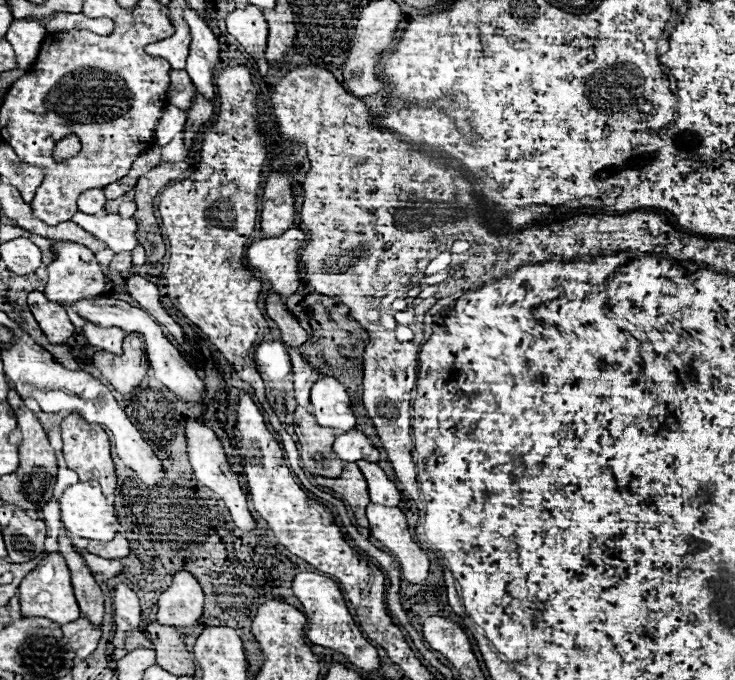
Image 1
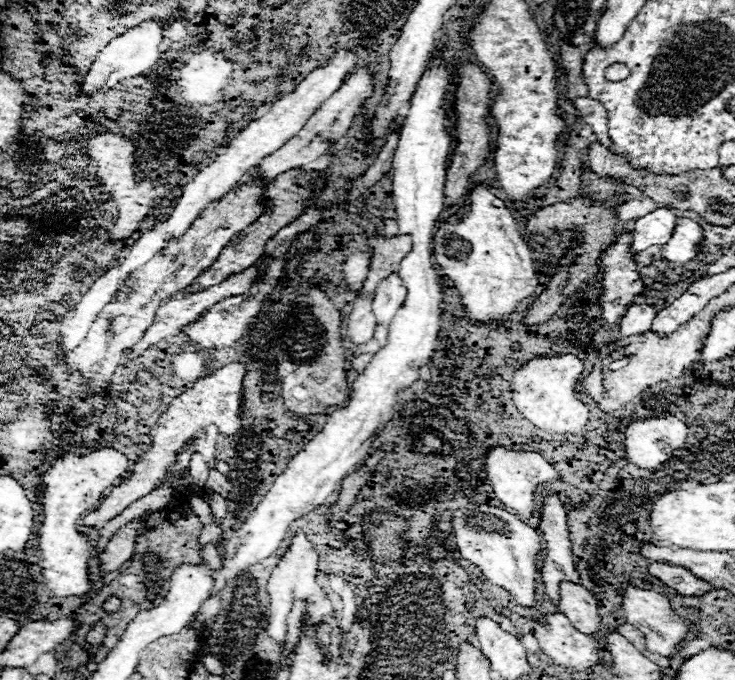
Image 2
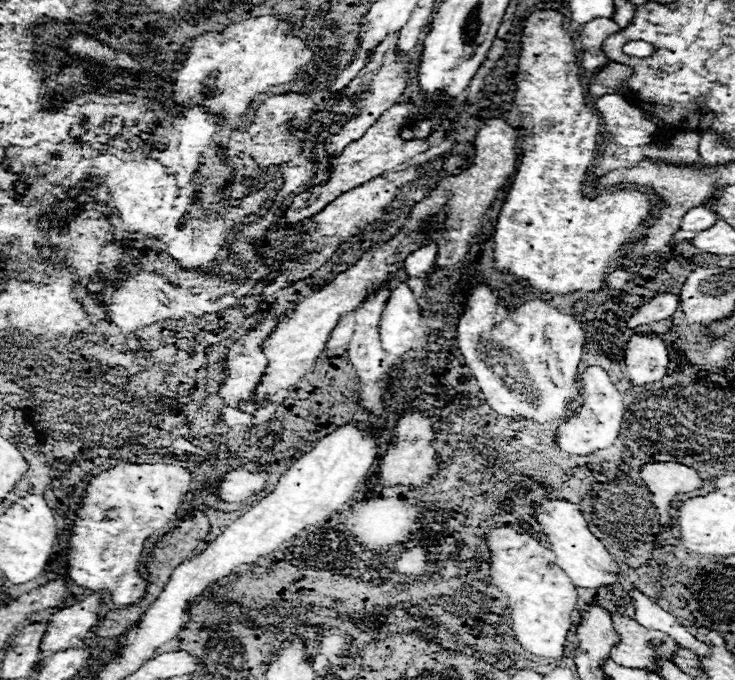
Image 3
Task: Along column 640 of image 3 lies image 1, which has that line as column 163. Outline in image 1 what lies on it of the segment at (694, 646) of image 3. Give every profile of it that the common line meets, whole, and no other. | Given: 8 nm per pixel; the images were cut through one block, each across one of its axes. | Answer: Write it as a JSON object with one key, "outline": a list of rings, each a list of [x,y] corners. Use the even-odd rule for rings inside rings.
{"outline":[[[178,572],[174,576],[172,586],[160,596],[156,622],[164,626],[172,626],[178,634],[188,636],[186,630],[198,624],[202,616],[204,592],[196,578],[188,572]]]}

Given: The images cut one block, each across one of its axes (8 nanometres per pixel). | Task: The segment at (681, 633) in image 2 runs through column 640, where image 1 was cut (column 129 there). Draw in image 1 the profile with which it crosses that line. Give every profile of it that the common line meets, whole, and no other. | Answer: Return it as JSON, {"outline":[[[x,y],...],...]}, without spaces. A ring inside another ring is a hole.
{"outline":[[[118,584],[114,590],[114,610],[116,610],[116,634],[114,634],[114,646],[124,648],[126,644],[126,632],[138,630],[140,626],[140,600],[134,590],[130,590],[124,584]]]}

